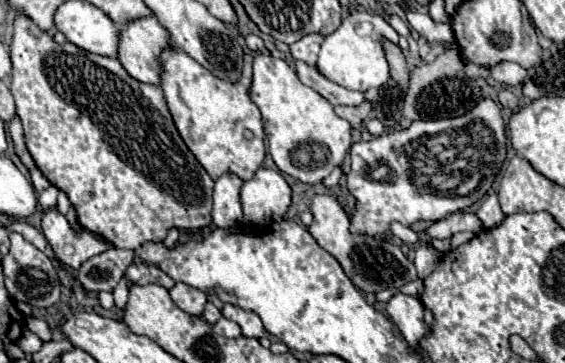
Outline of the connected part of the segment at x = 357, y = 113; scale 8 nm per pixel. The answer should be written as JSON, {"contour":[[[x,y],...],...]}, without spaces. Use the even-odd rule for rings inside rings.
{"contour":[[[362,102],[362,106],[336,106],[336,114],[344,120],[350,122],[352,128],[360,128],[364,124],[364,120],[368,118],[372,106],[370,102]]]}

